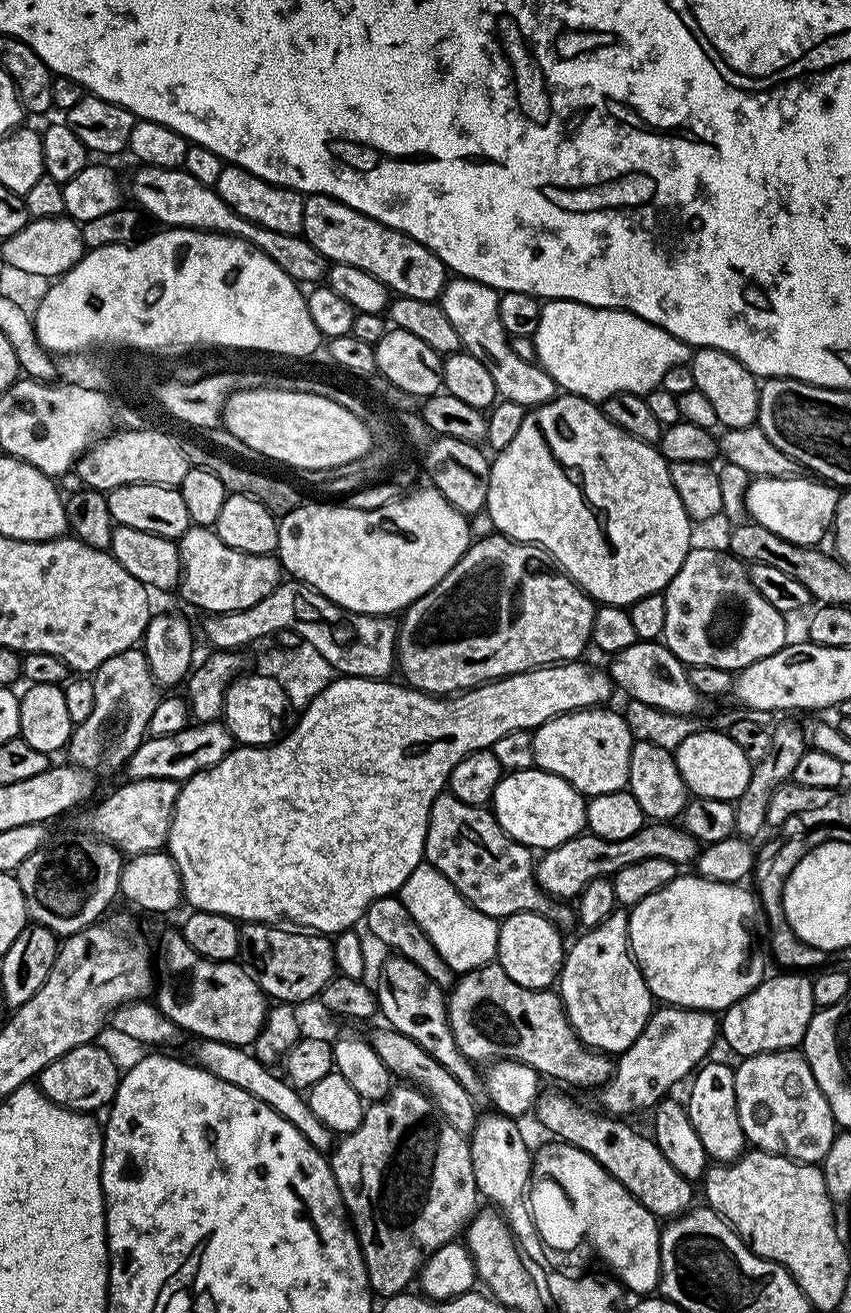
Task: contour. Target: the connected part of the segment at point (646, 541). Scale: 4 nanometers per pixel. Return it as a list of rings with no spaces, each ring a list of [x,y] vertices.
[[[558,394],[550,402],[539,404],[537,408],[525,411],[522,424],[510,443],[495,453],[488,470],[488,503],[486,511],[494,520],[496,532],[501,536],[508,536],[523,544],[536,544],[544,548],[548,555],[558,565],[559,571],[565,572],[580,589],[591,596],[593,601],[601,605],[618,604],[627,606],[638,602],[638,598],[646,598],[655,592],[663,593],[664,589],[678,574],[686,554],[693,547],[693,521],[688,519],[686,510],[682,506],[682,498],[678,498],[678,490],[674,490],[674,482],[670,482],[669,461],[664,459],[659,447],[642,442],[630,434],[626,434],[614,422],[606,418],[603,407],[599,403],[587,400],[581,396]]]

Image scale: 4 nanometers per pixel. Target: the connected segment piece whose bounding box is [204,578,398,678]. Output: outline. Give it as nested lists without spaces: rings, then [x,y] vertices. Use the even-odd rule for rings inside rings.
[[[291,578],[285,579],[262,602],[254,602],[246,610],[237,612],[222,612],[207,617],[204,624],[204,636],[216,650],[244,650],[247,644],[255,640],[264,640],[267,636],[275,637],[282,630],[294,630],[300,634],[304,642],[314,646],[318,653],[326,658],[330,665],[336,668],[337,673],[345,676],[367,676],[369,678],[384,678],[389,675],[388,671],[397,667],[396,663],[396,634],[398,624],[395,619],[388,616],[362,616],[359,612],[347,612],[342,606],[330,602],[318,590],[310,585],[304,584],[301,580]]]

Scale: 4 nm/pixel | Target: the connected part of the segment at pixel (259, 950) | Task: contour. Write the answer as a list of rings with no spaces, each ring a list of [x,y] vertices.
[[[248,922],[241,927],[239,959],[265,997],[293,1006],[303,1000],[315,1001],[338,972],[333,941],[327,935],[289,930],[272,922]]]

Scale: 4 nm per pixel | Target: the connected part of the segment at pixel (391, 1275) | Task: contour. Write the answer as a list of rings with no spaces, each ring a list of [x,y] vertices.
[[[415,1086],[393,1087],[384,1099],[369,1103],[360,1125],[341,1140],[331,1153],[330,1163],[348,1219],[360,1241],[368,1286],[377,1297],[396,1296],[417,1279],[428,1256],[453,1243],[478,1211],[468,1140],[437,1112],[432,1097]]]

